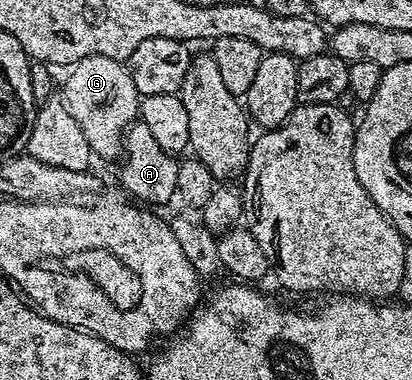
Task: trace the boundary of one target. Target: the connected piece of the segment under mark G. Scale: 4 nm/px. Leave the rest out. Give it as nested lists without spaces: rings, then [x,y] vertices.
[[[92,55],[69,66],[67,73],[70,74],[66,77],[66,86],[63,89],[61,86],[60,96],[68,111],[72,111],[72,119],[80,123],[91,154],[95,158],[121,158],[126,131],[140,117],[140,94],[136,91],[136,83],[132,83],[129,68],[116,59]]]

